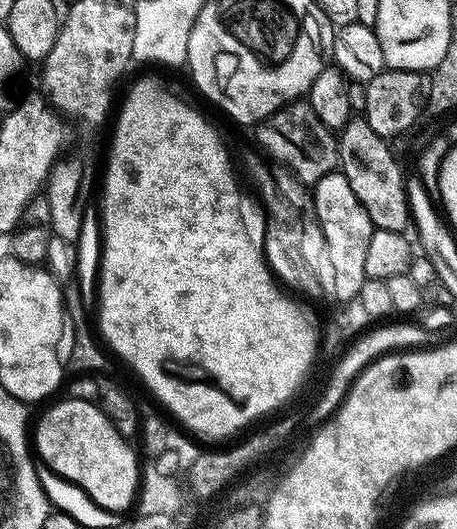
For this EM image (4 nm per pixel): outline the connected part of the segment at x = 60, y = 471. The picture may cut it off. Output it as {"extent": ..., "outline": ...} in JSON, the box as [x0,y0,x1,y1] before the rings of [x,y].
{"extent":[34,398,142,511],"outline":[[[68,398],[65,402],[55,402],[36,422],[34,450],[39,461],[59,477],[80,486],[102,509],[131,511],[137,501],[142,469],[141,463],[136,463],[133,443],[110,424],[95,401]]]}

